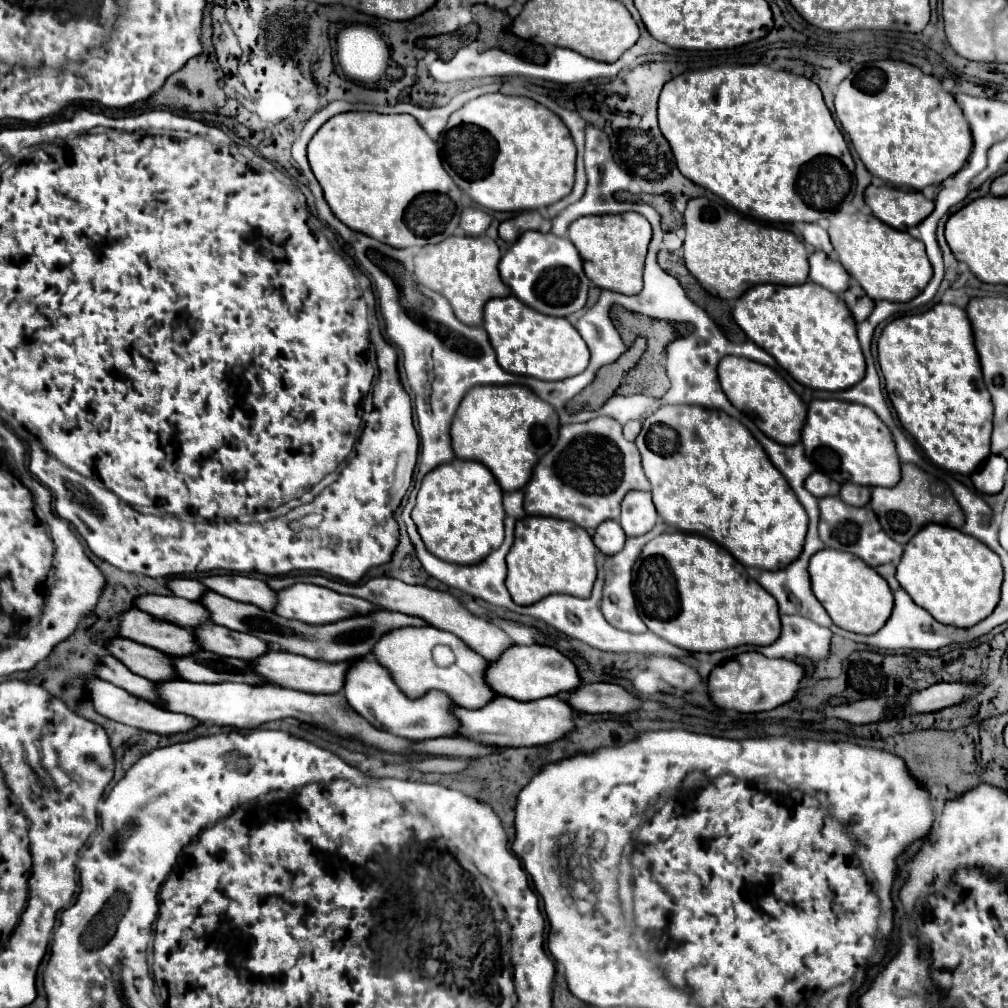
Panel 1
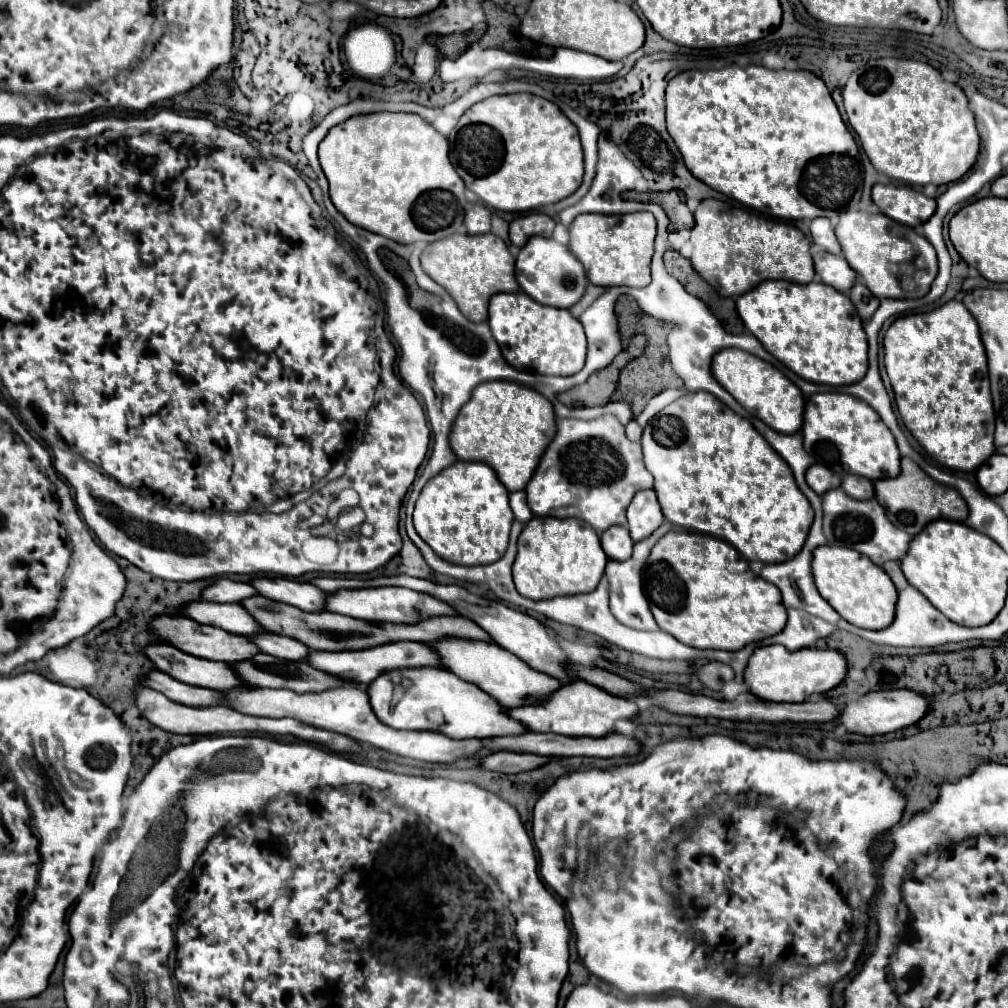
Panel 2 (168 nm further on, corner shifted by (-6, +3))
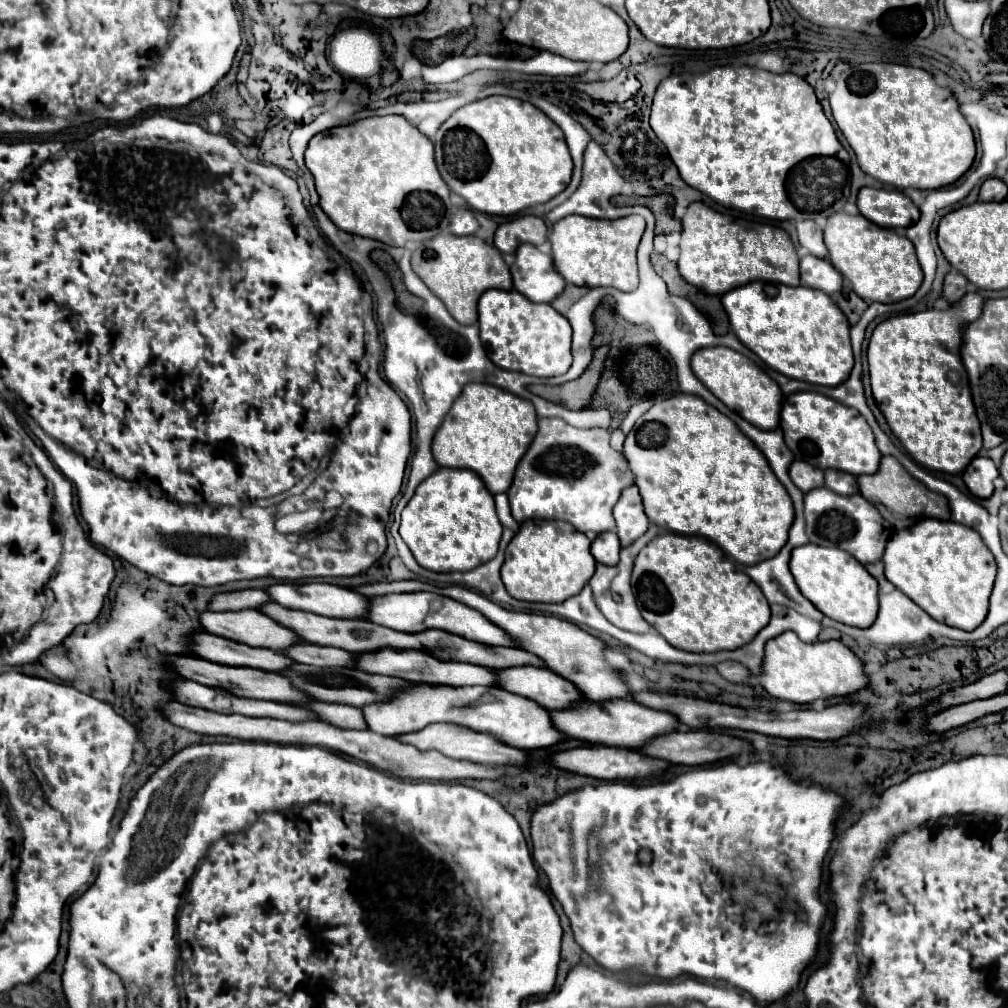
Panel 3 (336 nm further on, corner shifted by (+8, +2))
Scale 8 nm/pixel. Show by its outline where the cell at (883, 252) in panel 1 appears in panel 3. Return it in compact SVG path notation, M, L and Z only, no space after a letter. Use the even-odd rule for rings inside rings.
M832 214L824 228L824 244L828 246L828 260L844 278L850 280L856 294L860 294L866 302L898 302L914 296L920 288L922 270L912 242L906 236L898 236L890 228L876 226L862 214Z

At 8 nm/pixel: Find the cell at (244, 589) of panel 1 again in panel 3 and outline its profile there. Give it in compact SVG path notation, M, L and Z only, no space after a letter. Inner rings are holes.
M274 584L264 588L280 606L328 616L328 618L364 618L368 598L334 584Z

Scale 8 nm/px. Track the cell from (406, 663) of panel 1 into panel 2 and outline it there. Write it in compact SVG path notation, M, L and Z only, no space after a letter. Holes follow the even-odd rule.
M446 641L446 645L434 645L434 649L438 649L446 661L450 661L448 671L454 671L458 677L470 683L478 683L480 689L486 689L486 693L498 697L498 701L502 701L502 705L508 705L508 709L538 705L562 687L556 677L532 669L522 659L514 657L510 651L498 645L482 645L482 641Z

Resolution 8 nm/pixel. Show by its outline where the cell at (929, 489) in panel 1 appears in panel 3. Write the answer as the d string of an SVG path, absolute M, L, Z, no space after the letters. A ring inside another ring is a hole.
M882 456L880 470L870 476L858 476L858 486L860 486L860 494L868 502L872 502L880 510L882 518L888 520L896 530L908 528L908 526L912 526L912 522L916 522L920 518L950 520L950 506L948 506L946 496L928 490L920 480L912 478L900 466L900 462L896 462L894 456Z

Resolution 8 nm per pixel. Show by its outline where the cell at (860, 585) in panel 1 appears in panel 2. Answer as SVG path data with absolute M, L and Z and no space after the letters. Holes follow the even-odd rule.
M834 545L816 547L812 553L812 575L820 595L844 617L848 623L862 629L884 629L894 619L896 587L886 571L874 565L866 555Z

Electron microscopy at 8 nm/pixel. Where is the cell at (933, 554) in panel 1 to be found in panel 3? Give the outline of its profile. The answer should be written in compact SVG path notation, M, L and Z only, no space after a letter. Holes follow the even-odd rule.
M920 520L892 536L882 562L886 566L886 578L934 620L954 628L974 630L986 618L998 566L980 534L972 528L950 520Z

